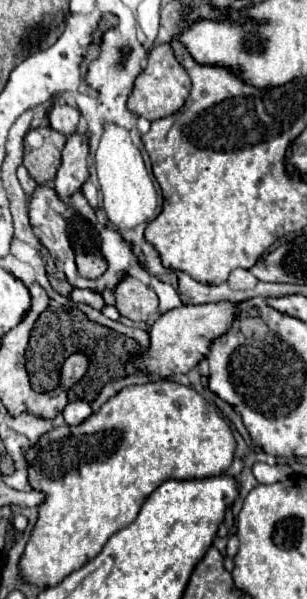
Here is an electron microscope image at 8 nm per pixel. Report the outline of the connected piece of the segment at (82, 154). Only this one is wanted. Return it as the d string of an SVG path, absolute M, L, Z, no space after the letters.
M73 132L61 154L61 166L55 176L55 190L59 196L71 196L81 190L83 182L89 178L87 170L89 156L89 134Z

